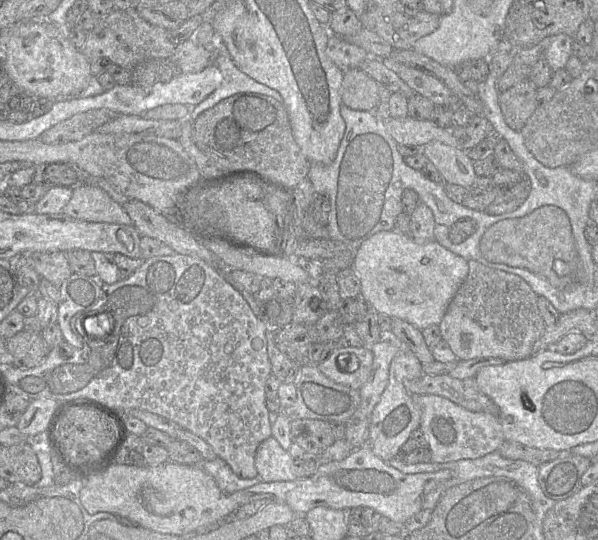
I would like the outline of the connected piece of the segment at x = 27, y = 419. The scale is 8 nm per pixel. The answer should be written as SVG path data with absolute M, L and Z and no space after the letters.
M50 398L30 400L27 409L21 413L17 428L26 436L34 436L46 430L57 415L63 402Z

